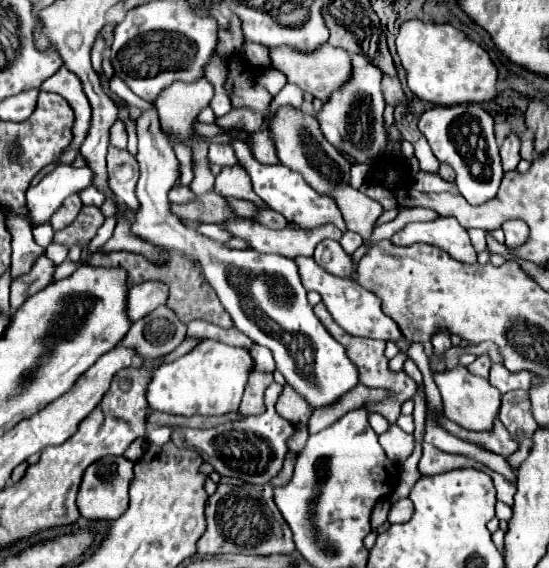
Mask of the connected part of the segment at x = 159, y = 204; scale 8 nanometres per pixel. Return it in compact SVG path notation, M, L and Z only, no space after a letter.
M156 108L144 110L140 114L136 120L136 132L136 160L140 164L136 198L140 208L130 228L132 234L148 244L154 244L156 248L176 250L198 262L206 280L216 290L222 306L232 316L234 326L274 354L276 368L284 374L286 382L306 398L310 406L328 406L352 390L358 384L358 370L344 354L344 346L340 346L316 318L312 304L306 298L306 288L302 286L296 262L280 254L260 254L254 248L234 250L186 226L172 212L170 202L166 200L168 190L176 184L180 172L170 140L160 128Z

